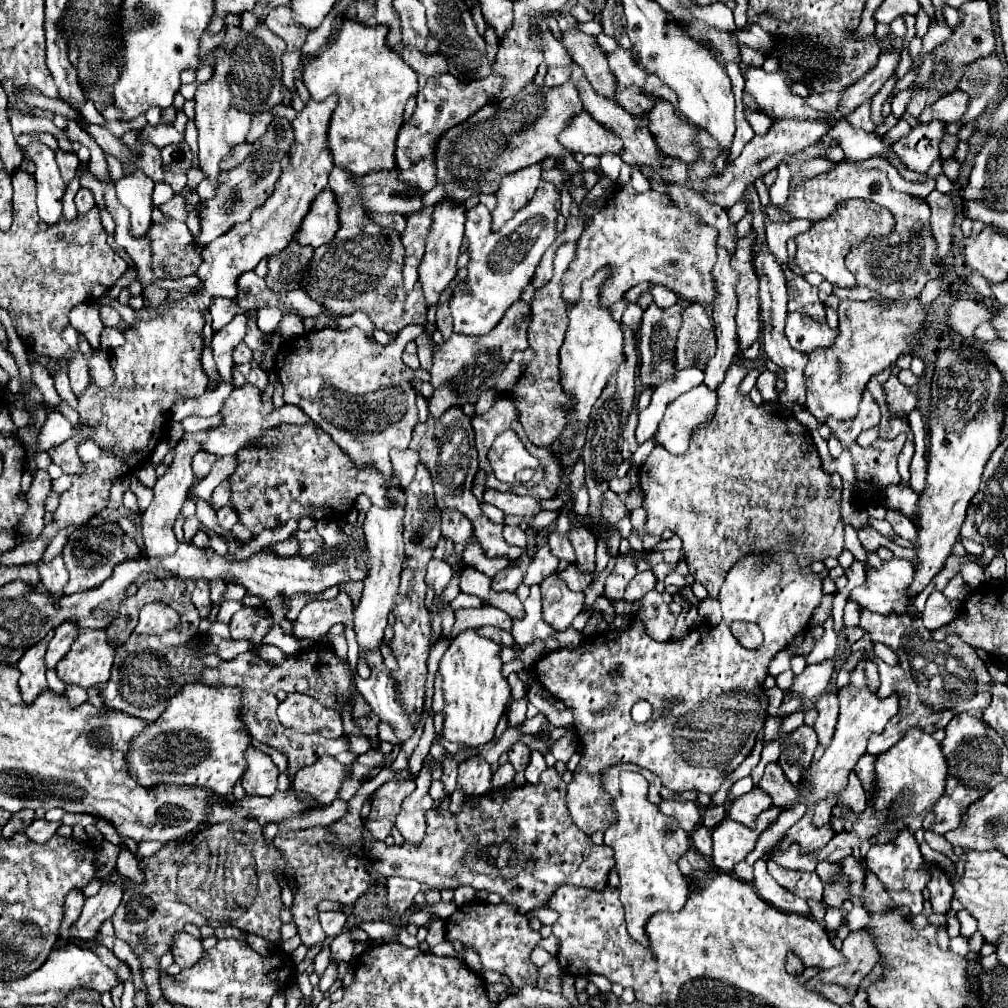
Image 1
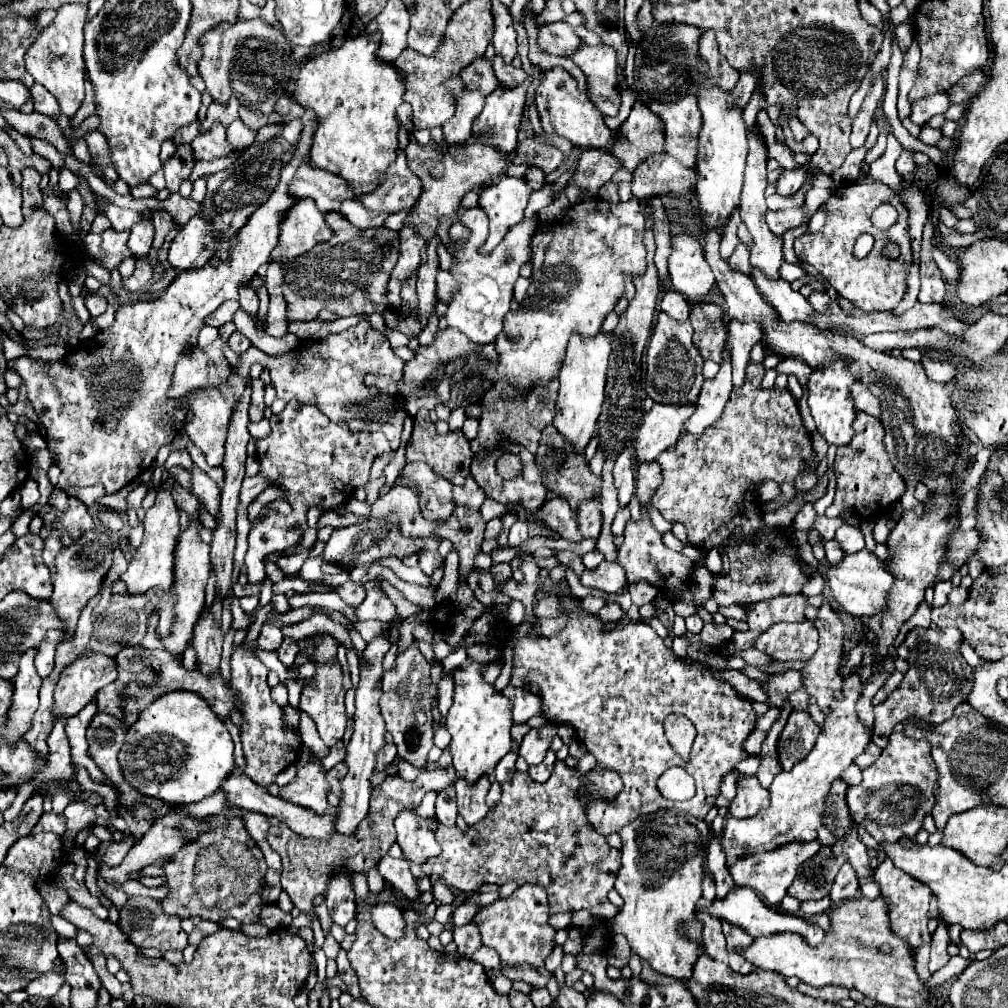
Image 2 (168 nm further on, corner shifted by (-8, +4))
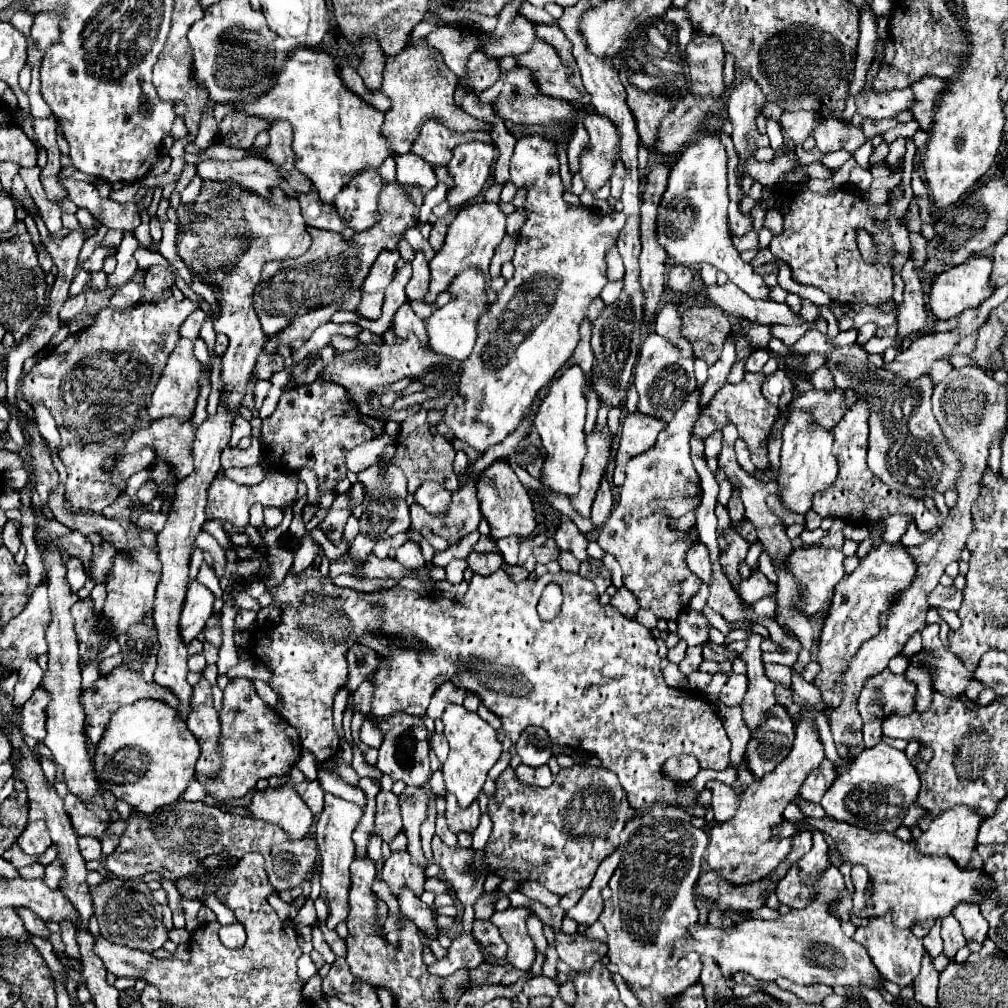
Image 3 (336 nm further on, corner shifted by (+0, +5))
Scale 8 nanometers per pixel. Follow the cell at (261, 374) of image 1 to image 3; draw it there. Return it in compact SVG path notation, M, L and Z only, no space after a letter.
M236 417L236 425L232 425L232 439L230 439L230 445L236 447L238 441L242 437L250 437L252 433L252 427L250 427L250 421L242 419L242 417Z

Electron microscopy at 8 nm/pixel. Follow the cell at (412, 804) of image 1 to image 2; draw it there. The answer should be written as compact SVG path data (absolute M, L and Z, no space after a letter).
M404 810L396 818L398 846L402 848L402 856L416 864L424 864L428 858L440 854L440 846L434 840L434 832L426 828L426 820L418 818L414 810Z

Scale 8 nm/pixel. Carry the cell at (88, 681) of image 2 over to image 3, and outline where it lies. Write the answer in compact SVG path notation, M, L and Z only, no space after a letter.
M36 689L34 695L24 703L24 711L22 711L22 731L24 735L42 741L44 739L44 725L46 725L46 717L44 717L44 709L48 707L48 691L46 689Z

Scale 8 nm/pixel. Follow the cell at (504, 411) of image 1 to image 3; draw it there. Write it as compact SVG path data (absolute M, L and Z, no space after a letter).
M496 459L488 469L484 469L484 473L480 473L480 477L478 477L476 489L478 489L478 501L480 501L482 515L490 523L492 539L502 539L508 535L518 535L518 537L526 539L532 535L532 531L536 527L536 511L534 511L530 493L518 481L516 473L512 471L512 467L506 459Z

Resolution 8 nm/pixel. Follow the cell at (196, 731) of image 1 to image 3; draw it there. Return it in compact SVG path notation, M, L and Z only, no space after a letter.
M142 699L128 707L118 709L112 715L104 731L104 737L98 743L94 769L96 769L96 779L104 785L106 791L110 791L118 799L128 801L136 811L144 815L152 815L156 809L160 809L160 805L172 805L182 797L182 793L194 779L198 757L200 757L200 745L196 741L196 735L192 735L186 721L180 717L178 709L164 705L164 701Z

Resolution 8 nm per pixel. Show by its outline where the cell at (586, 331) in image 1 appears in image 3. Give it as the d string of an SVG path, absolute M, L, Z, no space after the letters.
M570 365L560 377L550 383L546 397L542 399L538 413L534 417L534 427L540 433L542 445L548 459L542 467L542 485L554 493L566 493L568 497L578 493L578 475L582 469L582 459L586 455L584 443L584 421L586 421L586 395L584 389L590 385L586 373L580 365Z

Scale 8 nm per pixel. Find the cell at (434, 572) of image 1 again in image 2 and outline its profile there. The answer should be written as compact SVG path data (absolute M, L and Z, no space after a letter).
M420 550L418 552L418 566L422 568L424 574L430 576L442 564L444 564L444 558L438 552L430 552L430 550Z

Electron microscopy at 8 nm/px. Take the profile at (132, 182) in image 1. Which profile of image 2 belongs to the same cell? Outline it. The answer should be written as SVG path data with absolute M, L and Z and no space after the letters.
M144 210L144 222L136 224L130 230L130 240L128 240L128 248L132 252L132 258L146 258L148 250L152 246L152 222L148 222L148 214L152 214L152 210Z

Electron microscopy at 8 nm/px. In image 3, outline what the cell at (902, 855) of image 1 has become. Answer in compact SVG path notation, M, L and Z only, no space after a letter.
M891 912L886 913L884 917L872 917L866 927L858 927L856 933L854 933L854 939L866 947L868 955L872 957L874 965L878 967L880 975L886 981L892 981L900 987L912 985L914 977L920 971L920 961L922 961L922 955L924 955L922 941L920 939L882 939L882 937L914 937L914 933L910 929L898 929L892 923Z

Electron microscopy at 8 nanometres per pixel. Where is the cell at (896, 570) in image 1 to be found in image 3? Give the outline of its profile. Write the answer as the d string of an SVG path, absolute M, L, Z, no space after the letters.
M818 545L796 549L788 559L788 569L806 585L806 605L802 611L806 615L816 615L830 595L838 581L846 575L844 571L844 553L840 549L824 549Z

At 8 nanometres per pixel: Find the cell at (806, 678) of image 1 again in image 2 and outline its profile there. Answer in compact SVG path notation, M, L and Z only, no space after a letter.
M788 670L782 674L770 674L766 684L760 684L762 690L768 694L768 706L778 706L780 702L786 702L786 696L794 690L802 688L800 682L800 672L798 670Z

